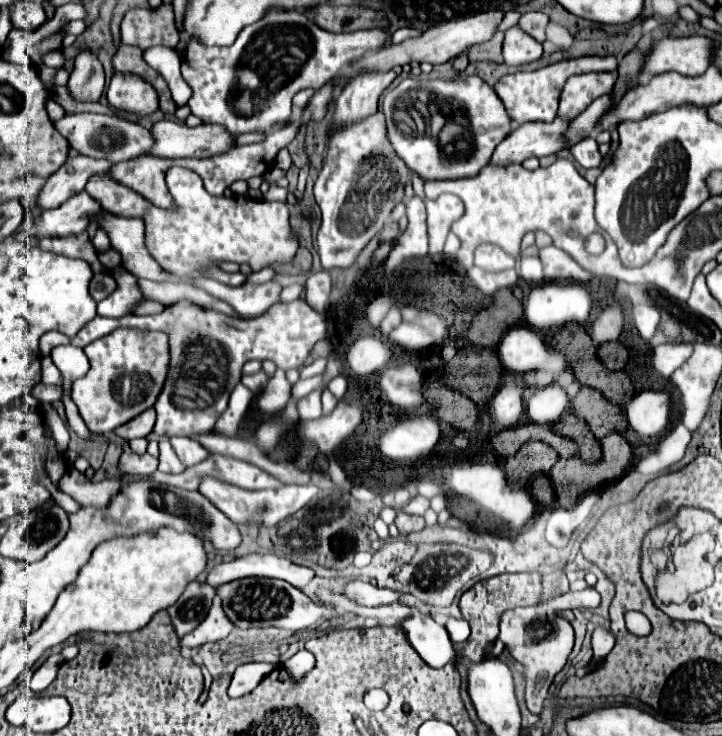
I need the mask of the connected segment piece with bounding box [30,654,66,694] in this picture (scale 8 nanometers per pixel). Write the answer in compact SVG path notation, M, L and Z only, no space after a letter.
M60 654L50 656L50 658L34 672L34 676L32 676L32 680L30 680L30 690L32 690L34 694L46 690L46 688L56 680L58 668L60 668L64 662L66 662L66 658L60 656Z

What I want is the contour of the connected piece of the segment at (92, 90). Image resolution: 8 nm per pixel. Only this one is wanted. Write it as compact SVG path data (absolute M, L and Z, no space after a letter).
M84 48L76 56L68 88L72 96L80 102L96 102L102 96L104 70L98 56L90 48Z

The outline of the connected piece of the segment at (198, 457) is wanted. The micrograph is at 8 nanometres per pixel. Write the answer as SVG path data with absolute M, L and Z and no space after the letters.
M172 436L170 444L174 448L174 452L178 454L178 458L186 464L186 466L194 466L198 462L202 462L204 458L208 458L208 450L204 446L200 446L198 442L190 440L190 438L182 438L182 436Z

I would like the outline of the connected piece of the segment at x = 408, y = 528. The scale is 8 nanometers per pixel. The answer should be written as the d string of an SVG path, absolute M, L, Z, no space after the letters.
M398 512L398 516L396 516L396 526L398 526L398 530L400 530L402 536L408 536L408 534L420 532L420 530L424 528L424 518Z

